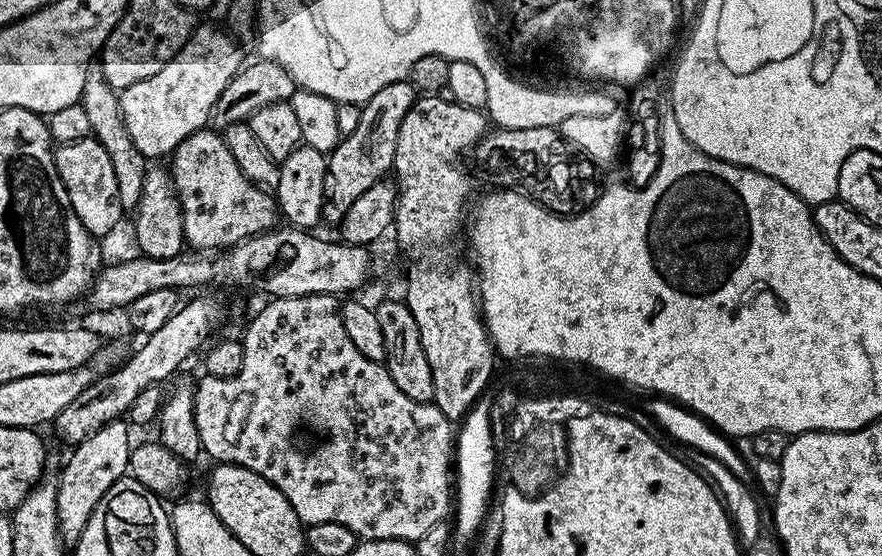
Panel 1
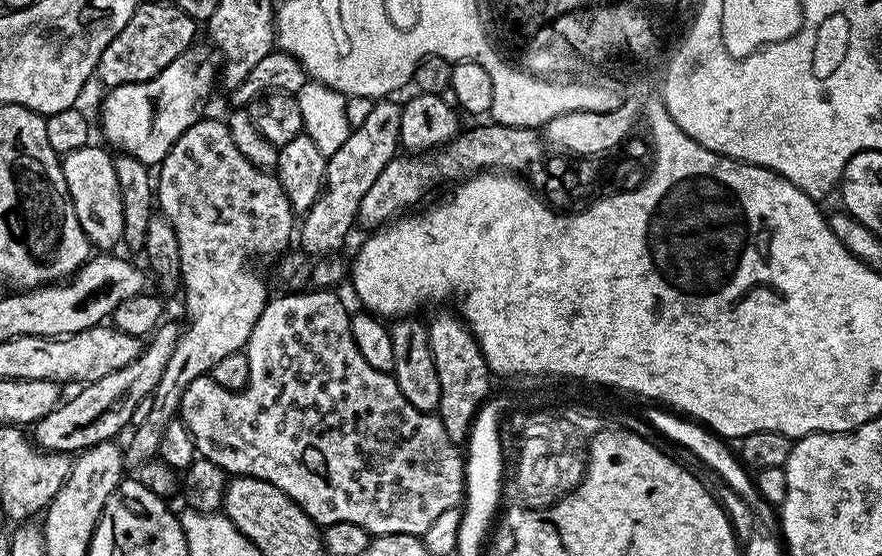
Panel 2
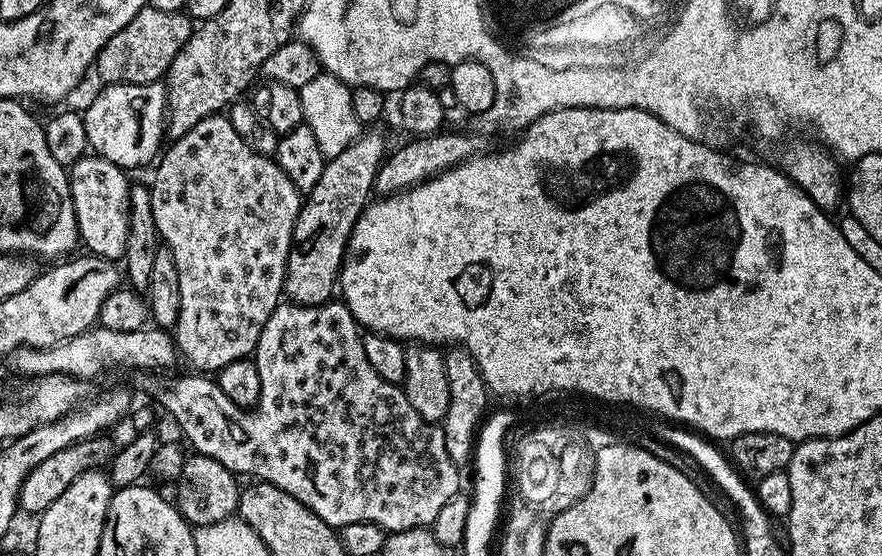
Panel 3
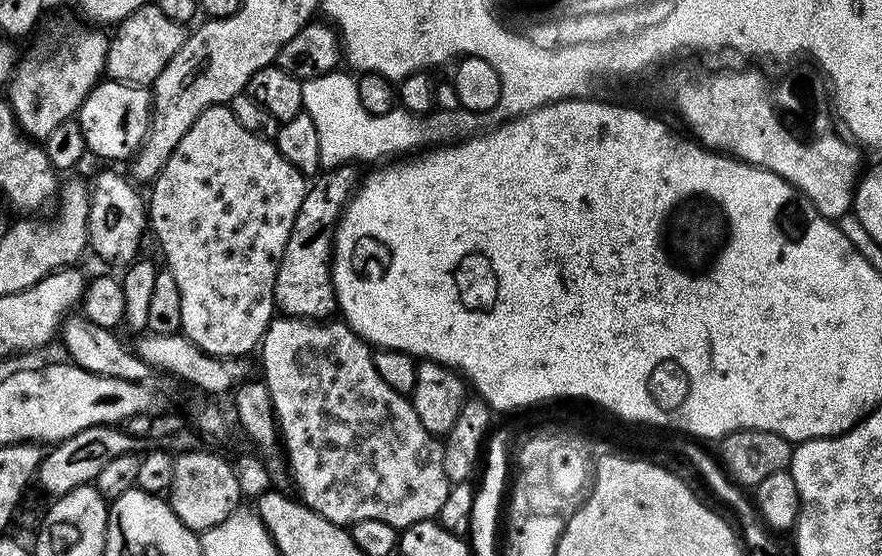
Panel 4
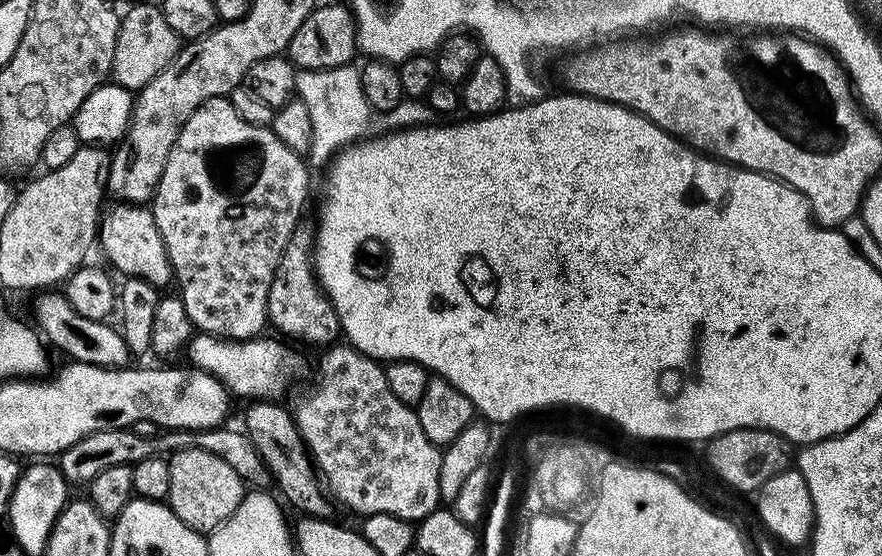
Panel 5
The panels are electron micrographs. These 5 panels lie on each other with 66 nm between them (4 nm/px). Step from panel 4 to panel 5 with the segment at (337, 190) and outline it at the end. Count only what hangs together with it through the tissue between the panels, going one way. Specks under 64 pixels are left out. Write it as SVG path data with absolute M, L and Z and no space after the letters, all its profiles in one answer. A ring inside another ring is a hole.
M311 223L296 225L286 242L286 250L282 250L282 258L278 258L278 270L274 270L274 282L270 282L270 294L266 297L266 314L270 328L281 332L276 334L285 341L301 340L304 344L313 344L316 350L323 350L339 341L342 333L338 312L334 310L316 276L315 242L316 234Z

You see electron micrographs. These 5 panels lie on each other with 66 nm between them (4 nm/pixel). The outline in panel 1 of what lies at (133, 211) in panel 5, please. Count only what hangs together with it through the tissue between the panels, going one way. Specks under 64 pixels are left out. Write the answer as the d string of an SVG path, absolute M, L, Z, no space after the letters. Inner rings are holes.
M94 138L61 144L55 149L56 169L66 186L66 194L72 203L74 214L86 226L93 238L101 238L116 228L122 209L118 202L118 182L114 182L114 170L110 166L110 154Z

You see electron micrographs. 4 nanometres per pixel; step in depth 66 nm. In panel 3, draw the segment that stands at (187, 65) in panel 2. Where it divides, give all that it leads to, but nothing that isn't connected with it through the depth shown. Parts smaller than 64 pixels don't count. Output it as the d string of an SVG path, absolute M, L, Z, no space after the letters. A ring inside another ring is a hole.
M160 82L109 84L99 90L101 92L89 102L88 109L82 112L89 149L125 170L151 165L161 155L166 140L168 97L165 85Z

